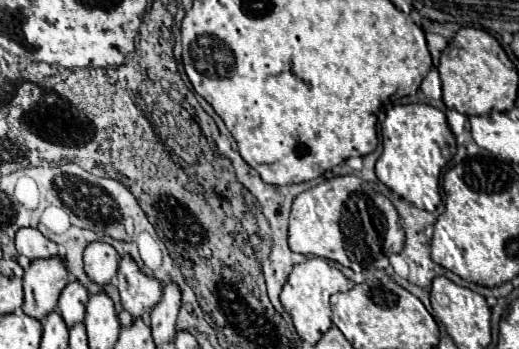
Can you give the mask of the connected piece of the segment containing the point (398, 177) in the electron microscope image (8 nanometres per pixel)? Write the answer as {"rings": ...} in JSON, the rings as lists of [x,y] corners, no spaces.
{"rings":[[[425,103],[395,105],[387,111],[387,117],[381,123],[381,143],[383,153],[375,165],[377,179],[415,207],[435,211],[441,203],[441,169],[455,155],[455,137],[447,127],[445,113]]]}

